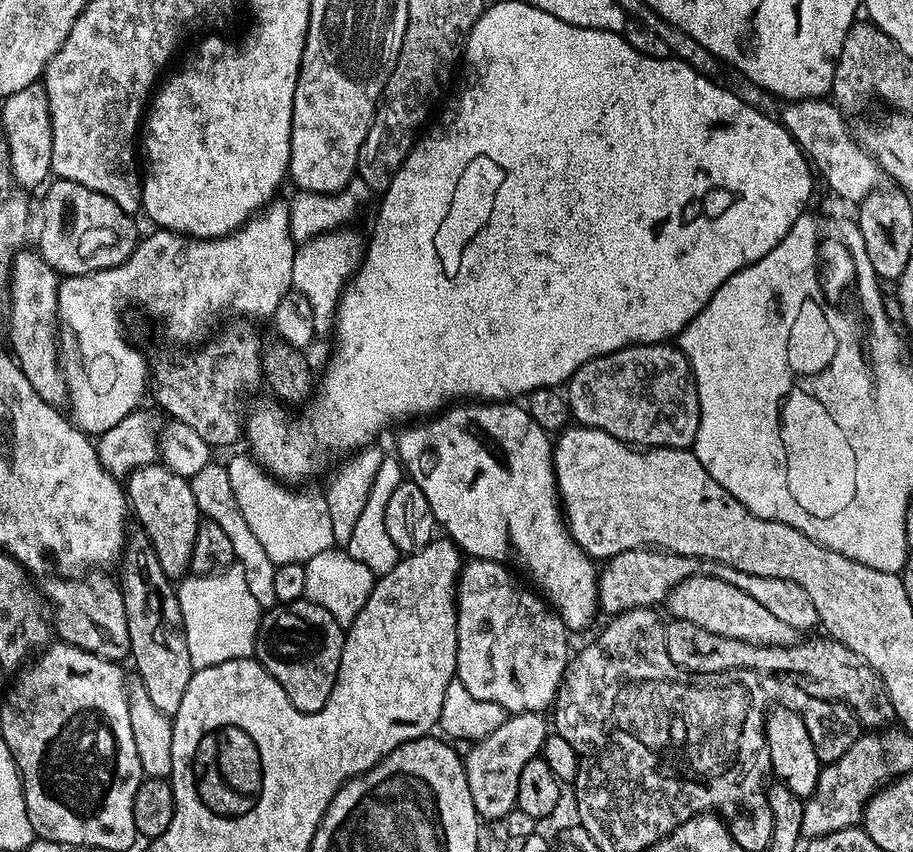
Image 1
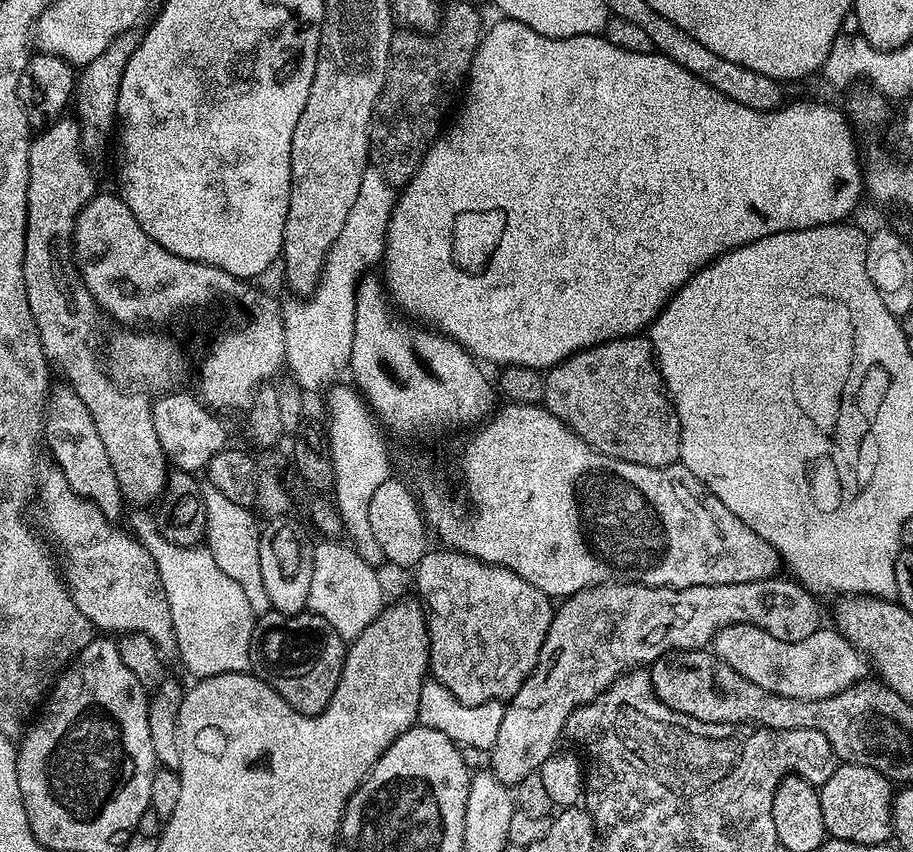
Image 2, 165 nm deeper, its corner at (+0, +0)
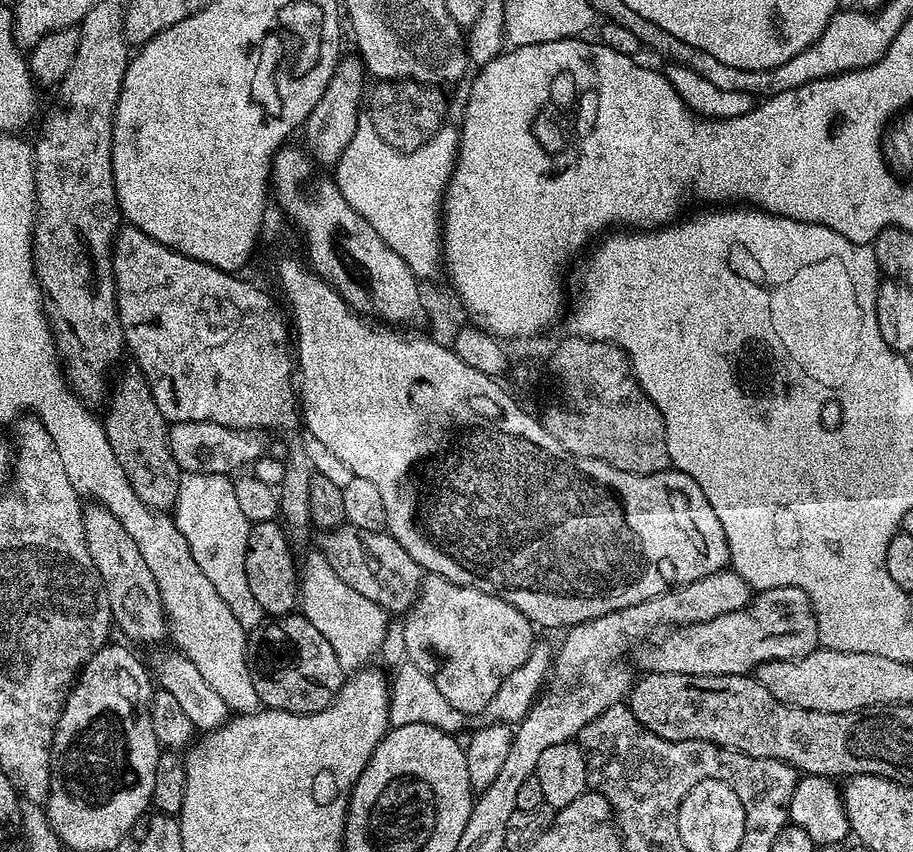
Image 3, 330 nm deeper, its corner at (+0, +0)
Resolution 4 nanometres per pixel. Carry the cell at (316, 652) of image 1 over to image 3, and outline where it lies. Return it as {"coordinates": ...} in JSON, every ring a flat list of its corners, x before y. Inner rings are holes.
{"coordinates":[[289,614,265,619,264,623,247,633,248,669,250,682,258,690,261,705,283,712,310,714,320,712,338,694,344,685,346,673,338,662,330,642,318,634,315,626,303,614]]}

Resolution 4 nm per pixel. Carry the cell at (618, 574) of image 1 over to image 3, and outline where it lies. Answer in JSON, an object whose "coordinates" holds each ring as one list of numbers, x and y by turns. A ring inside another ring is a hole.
{"coordinates":[[771,588,765,592,757,591,752,599,742,610,734,610,730,614,722,614,713,620,706,622,698,622,697,624,685,624,676,626,671,629,669,636,664,636,649,652,644,652,640,656,640,664,644,667,645,673,649,672,669,672,670,674,690,674,691,676,742,676,751,673,753,670,760,667,761,664,770,662,771,660,800,660,806,654,816,651,820,639,818,638,818,622,816,615,812,609,810,598,802,590,797,588]]}

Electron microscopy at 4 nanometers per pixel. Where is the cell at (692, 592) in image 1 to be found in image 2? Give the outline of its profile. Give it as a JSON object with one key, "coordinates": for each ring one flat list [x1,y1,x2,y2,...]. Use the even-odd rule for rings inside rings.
{"coordinates":[[728,624,716,631,710,648,718,659,726,662,726,666,738,670,742,678,750,678,754,686,799,700,836,696,865,679,870,672,868,658,832,626,822,626,810,634,810,638,802,638,802,642,786,642,753,624]]}

